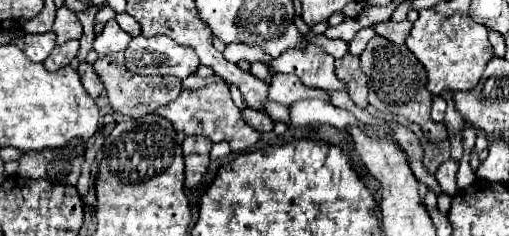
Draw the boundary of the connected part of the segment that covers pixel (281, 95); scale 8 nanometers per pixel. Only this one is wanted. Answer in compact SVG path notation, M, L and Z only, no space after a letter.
M275 74L271 80L271 88L269 88L269 100L279 102L283 106L293 106L299 100L307 100L307 98L321 98L325 102L329 102L329 94L323 90L315 90L315 88L307 88L299 82L299 78L291 76L291 74Z

